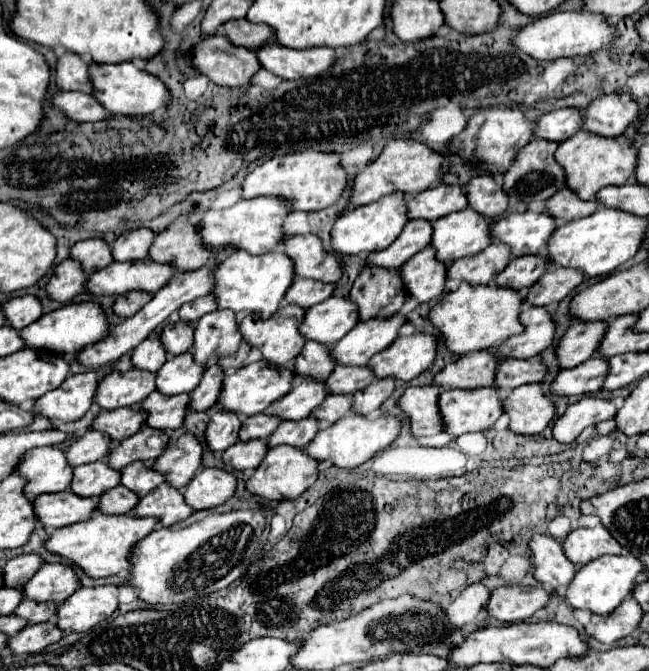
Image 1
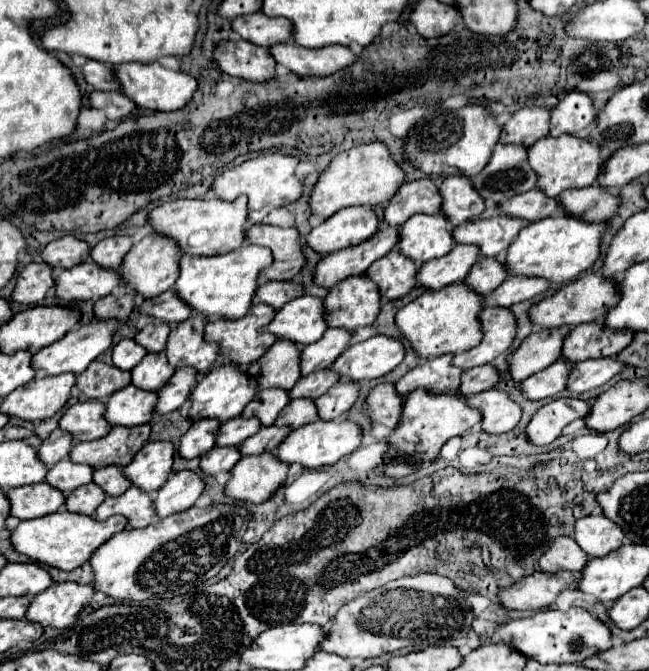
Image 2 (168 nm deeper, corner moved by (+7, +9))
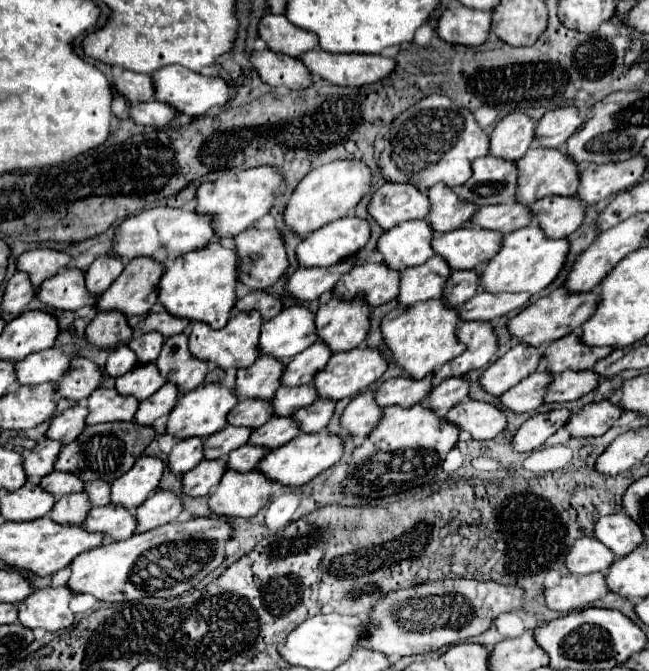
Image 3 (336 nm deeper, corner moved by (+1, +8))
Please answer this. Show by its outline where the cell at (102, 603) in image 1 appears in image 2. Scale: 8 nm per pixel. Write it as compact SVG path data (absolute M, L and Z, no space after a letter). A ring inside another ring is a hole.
M51 584L47 590L33 596L25 620L37 622L41 626L69 628L77 620L77 614L91 602L93 592L95 590L91 584Z

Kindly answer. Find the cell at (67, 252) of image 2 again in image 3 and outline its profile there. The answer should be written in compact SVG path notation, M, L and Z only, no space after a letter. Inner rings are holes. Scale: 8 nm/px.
M41 247L41 249L31 249L31 251L23 253L19 257L17 269L27 271L31 275L35 287L39 287L45 279L63 271L69 265L69 261L71 261L69 253L49 249L49 247Z

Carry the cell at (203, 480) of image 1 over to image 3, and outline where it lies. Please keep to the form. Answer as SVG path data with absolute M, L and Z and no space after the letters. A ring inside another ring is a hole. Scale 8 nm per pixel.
M155 491L141 507L137 507L139 525L135 533L145 533L149 529L171 523L179 517L181 511L183 503L179 495L175 495L173 491Z

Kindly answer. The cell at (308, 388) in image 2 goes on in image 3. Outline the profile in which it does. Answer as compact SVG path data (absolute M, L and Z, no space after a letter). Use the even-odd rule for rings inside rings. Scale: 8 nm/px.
M315 385L281 387L273 397L273 403L277 403L277 415L293 415L301 407L309 407L317 397Z

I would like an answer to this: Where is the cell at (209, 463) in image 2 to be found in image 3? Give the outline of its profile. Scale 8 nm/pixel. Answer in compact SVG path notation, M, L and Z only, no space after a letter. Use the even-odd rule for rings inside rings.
M205 459L195 469L183 475L183 491L191 497L209 495L225 475L227 467L223 459Z

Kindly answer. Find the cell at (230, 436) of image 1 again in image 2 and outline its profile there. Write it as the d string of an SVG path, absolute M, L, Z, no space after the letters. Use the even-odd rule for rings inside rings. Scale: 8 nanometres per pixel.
M215 420L193 422L191 428L181 436L177 454L185 460L203 456L207 450L211 450L215 446L217 430L219 430L219 422L215 422Z

